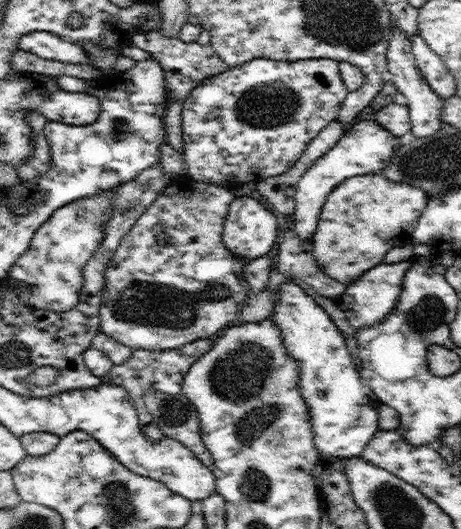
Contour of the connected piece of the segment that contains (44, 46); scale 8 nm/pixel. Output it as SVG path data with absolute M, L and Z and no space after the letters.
M37 31L27 33L19 39L19 48L23 51L33 53L43 59L61 61L61 63L87 63L89 56L83 50L83 46L65 41L61 36L51 32Z

